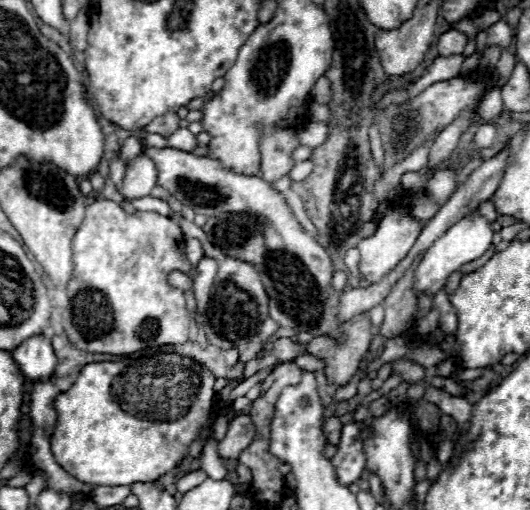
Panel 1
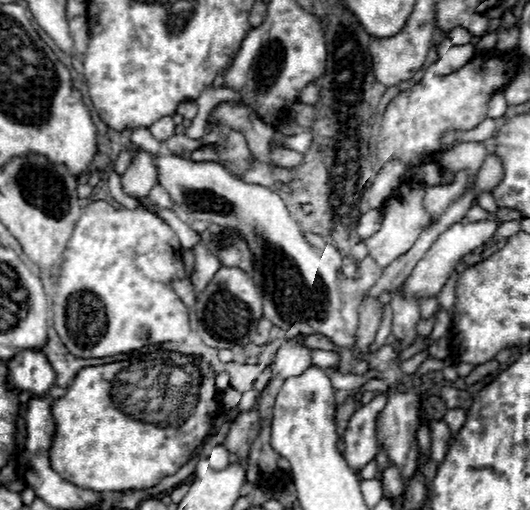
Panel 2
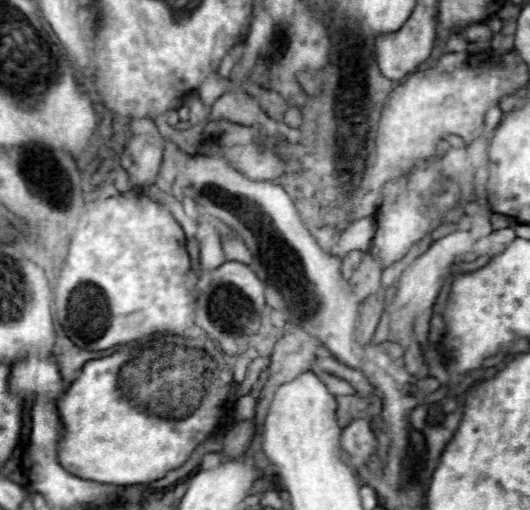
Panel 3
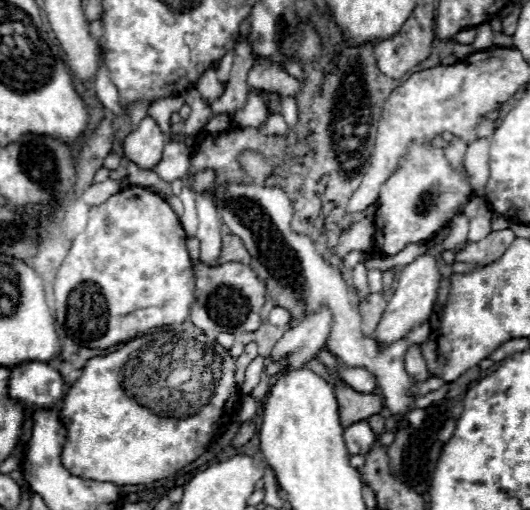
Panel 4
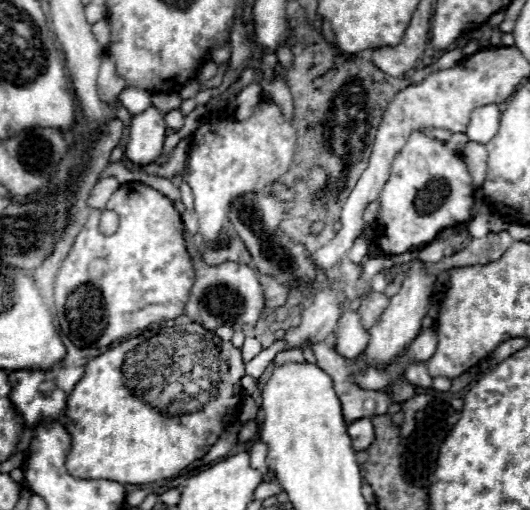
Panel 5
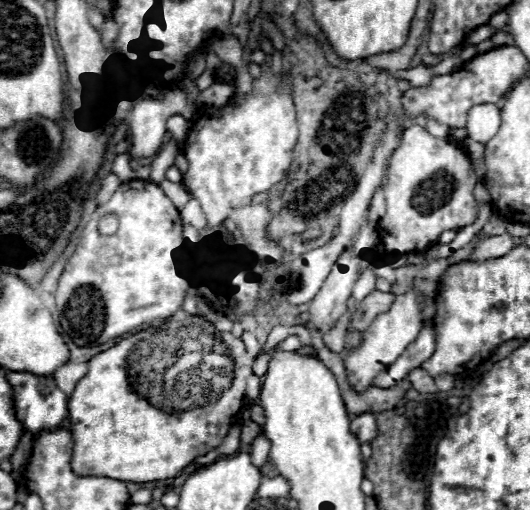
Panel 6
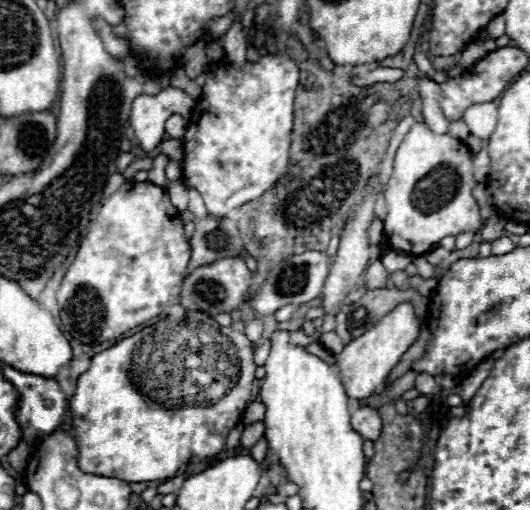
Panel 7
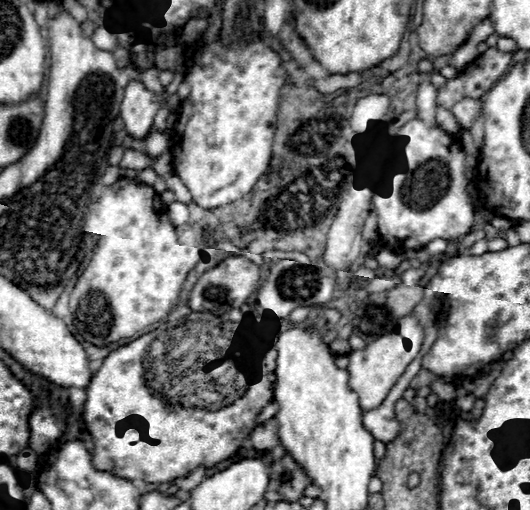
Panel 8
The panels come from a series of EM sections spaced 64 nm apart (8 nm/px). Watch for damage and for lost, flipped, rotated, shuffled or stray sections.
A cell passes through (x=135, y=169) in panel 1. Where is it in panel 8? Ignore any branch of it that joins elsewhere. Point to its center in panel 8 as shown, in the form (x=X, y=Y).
(x=139, y=106)

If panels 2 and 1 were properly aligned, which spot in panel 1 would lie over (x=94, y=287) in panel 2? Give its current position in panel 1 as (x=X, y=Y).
(x=98, y=281)

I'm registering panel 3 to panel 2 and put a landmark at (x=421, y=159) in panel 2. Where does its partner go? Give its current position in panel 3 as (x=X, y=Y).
(x=417, y=165)

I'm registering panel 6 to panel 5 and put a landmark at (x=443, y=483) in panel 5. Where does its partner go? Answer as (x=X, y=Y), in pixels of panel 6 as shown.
(x=443, y=483)

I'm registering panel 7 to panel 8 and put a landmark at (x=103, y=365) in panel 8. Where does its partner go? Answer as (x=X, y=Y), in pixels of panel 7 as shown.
(x=92, y=363)

